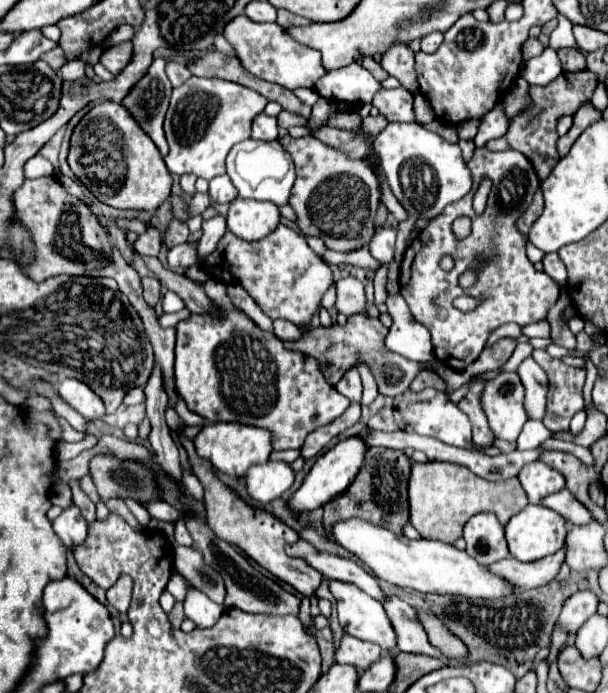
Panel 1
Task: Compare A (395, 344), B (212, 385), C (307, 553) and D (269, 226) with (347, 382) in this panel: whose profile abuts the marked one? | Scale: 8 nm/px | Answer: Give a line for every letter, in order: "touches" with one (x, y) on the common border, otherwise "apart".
A: apart
B: touches (342, 395)
C: apart
D: apart

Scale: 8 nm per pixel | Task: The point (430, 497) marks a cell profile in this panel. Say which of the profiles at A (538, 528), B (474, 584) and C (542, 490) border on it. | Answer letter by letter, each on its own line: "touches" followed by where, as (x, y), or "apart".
A: touches (516, 513)
B: touches (437, 540)
C: touches (523, 489)

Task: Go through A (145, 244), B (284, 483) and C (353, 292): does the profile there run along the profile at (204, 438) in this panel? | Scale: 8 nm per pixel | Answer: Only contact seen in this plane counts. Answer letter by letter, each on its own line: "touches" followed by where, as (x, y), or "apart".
A: apart
B: touches (255, 463)
C: apart

